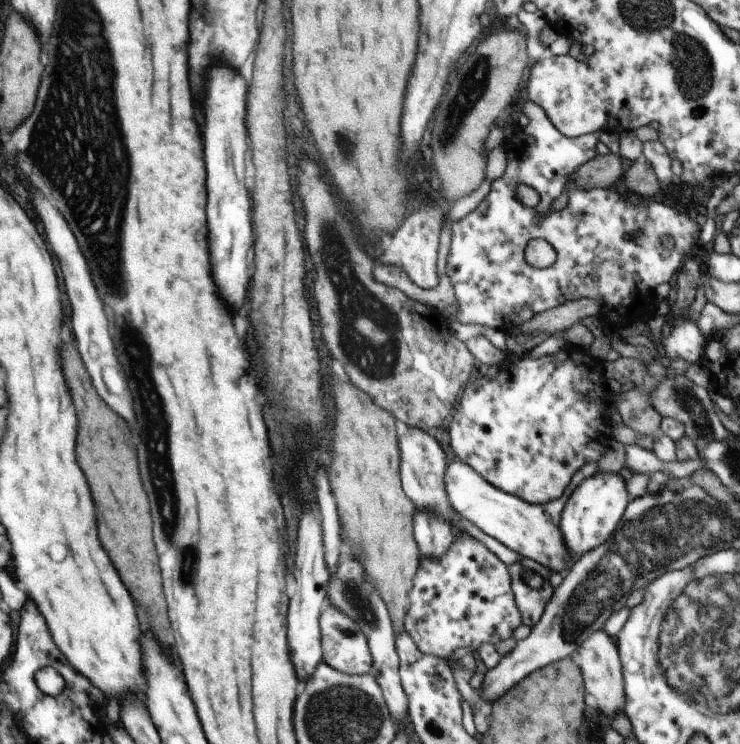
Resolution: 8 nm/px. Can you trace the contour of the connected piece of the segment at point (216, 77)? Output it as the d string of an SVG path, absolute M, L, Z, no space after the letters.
M227 66L211 70L207 84L205 106L205 158L207 158L207 222L209 222L209 250L213 252L213 278L219 296L225 300L231 314L235 314L245 298L249 282L247 252L253 244L249 222L249 194L245 188L245 150L247 134L243 126L245 114L245 80Z

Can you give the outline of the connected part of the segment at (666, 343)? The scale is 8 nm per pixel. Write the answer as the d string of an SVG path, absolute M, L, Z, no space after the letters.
M684 318L677 326L664 329L660 339L663 354L665 354L665 363L675 358L681 358L688 364L701 360L705 339L695 322L689 322Z

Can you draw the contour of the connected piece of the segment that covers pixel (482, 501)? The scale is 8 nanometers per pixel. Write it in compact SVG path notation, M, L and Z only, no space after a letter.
M456 458L447 460L444 471L444 492L451 509L459 518L469 520L481 532L491 536L509 550L560 574L563 574L572 563L567 556L567 546L563 546L562 531L559 530L560 514L567 498L557 498L543 505L525 502L515 495L491 486L491 483L488 483L474 467L461 463Z

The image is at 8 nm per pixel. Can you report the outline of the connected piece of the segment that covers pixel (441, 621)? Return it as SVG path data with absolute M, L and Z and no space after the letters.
M466 533L455 534L453 544L440 558L422 561L409 600L403 624L406 634L419 652L445 660L455 648L470 652L482 643L505 641L522 624L506 565Z

